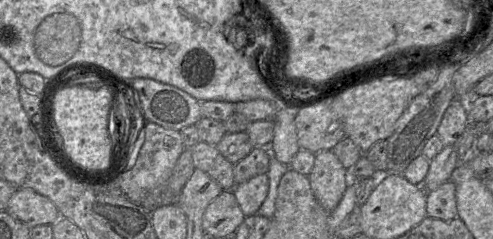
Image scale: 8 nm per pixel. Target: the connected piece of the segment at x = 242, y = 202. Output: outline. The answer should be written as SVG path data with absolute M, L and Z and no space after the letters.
M261 174L235 185L232 190L243 214L248 217L257 213L267 196L268 189L268 176Z

